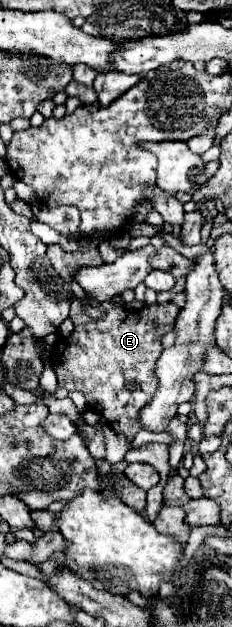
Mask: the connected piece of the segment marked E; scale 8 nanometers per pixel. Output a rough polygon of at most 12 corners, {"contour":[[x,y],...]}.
{"contour":[[174,303],[88,317],[50,351],[58,387],[128,441],[157,391]]}

